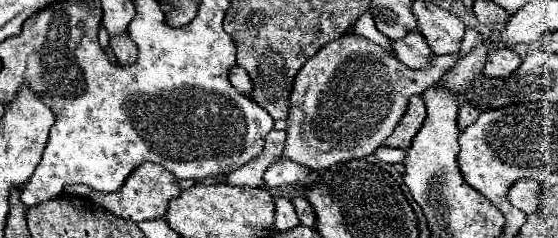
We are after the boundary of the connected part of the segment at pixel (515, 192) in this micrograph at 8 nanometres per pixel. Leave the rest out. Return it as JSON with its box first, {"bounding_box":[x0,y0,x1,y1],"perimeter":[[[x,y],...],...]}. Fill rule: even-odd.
{"bounding_box":[508,179,542,213],"perimeter":[[[518,179],[508,191],[508,199],[520,211],[534,213],[534,211],[538,211],[540,193],[542,193],[542,185],[538,181],[534,181],[534,179]]]}

